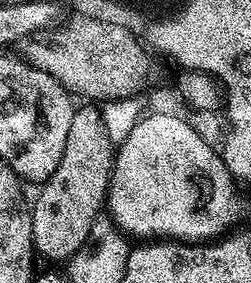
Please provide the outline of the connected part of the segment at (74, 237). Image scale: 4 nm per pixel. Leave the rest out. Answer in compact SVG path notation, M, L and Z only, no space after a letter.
M97 106L78 107L71 118L67 143L63 145L63 158L55 166L55 174L40 185L41 193L31 204L33 213L33 239L36 247L69 248L76 250L94 235L93 223L101 208L106 207L113 179L115 145L101 121L101 108Z

